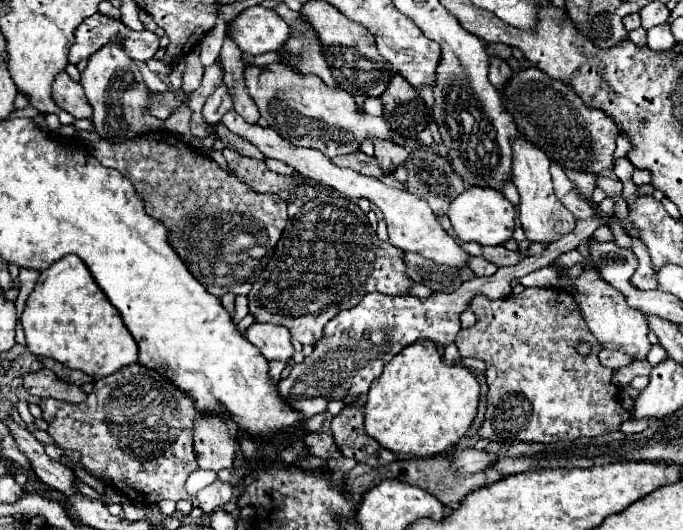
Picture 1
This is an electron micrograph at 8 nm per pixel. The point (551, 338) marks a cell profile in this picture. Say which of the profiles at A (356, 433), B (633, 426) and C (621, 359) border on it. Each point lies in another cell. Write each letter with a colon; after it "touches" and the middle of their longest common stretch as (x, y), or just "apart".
A: apart
B: touches (623, 422)
C: touches (601, 363)

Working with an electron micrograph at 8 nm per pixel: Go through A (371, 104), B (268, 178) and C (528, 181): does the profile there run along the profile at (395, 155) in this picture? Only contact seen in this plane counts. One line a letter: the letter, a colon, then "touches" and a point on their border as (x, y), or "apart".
A: apart
B: apart
C: apart

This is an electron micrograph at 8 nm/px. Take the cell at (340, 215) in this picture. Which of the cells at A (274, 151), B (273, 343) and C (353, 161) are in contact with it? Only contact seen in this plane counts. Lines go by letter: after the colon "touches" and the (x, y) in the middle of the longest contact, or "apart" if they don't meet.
A: touches (395, 246)
B: touches (277, 324)
C: apart

